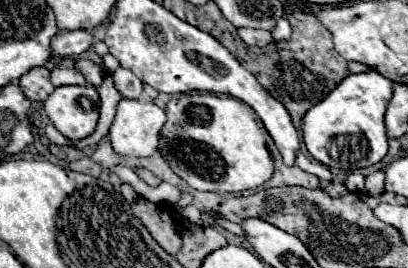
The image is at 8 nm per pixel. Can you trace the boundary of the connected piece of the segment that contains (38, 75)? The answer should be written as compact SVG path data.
M34 67L16 83L30 101L44 101L54 91L54 85L50 83L50 71L46 67Z

